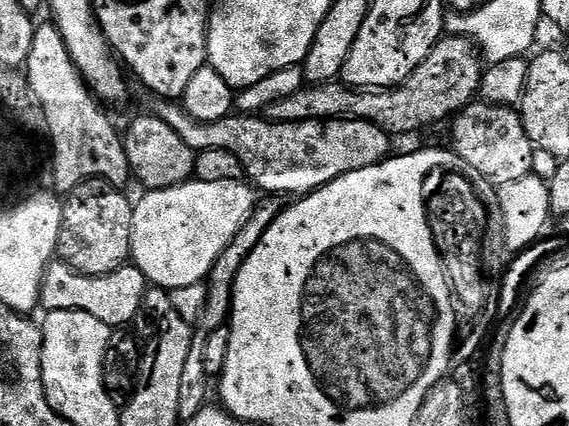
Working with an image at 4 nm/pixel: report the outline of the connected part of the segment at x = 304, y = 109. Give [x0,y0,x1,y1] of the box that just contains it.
[265,35,480,136]

